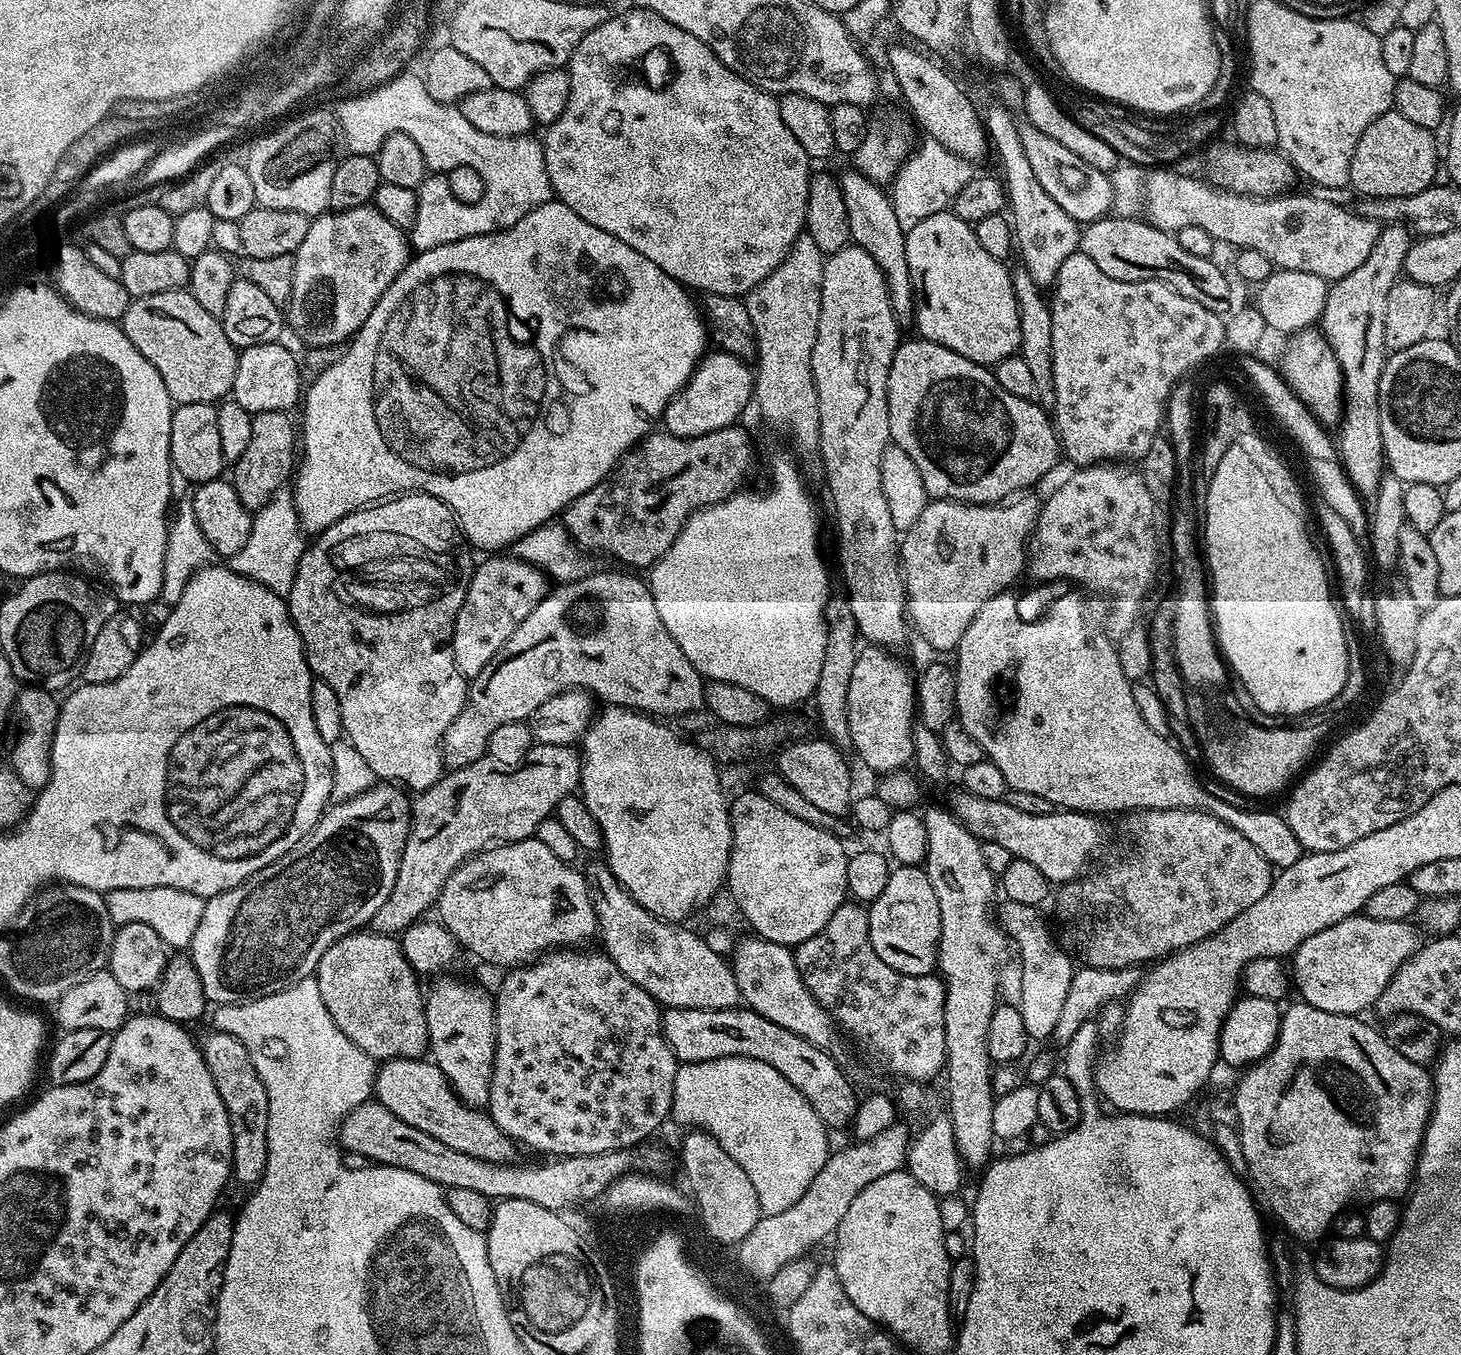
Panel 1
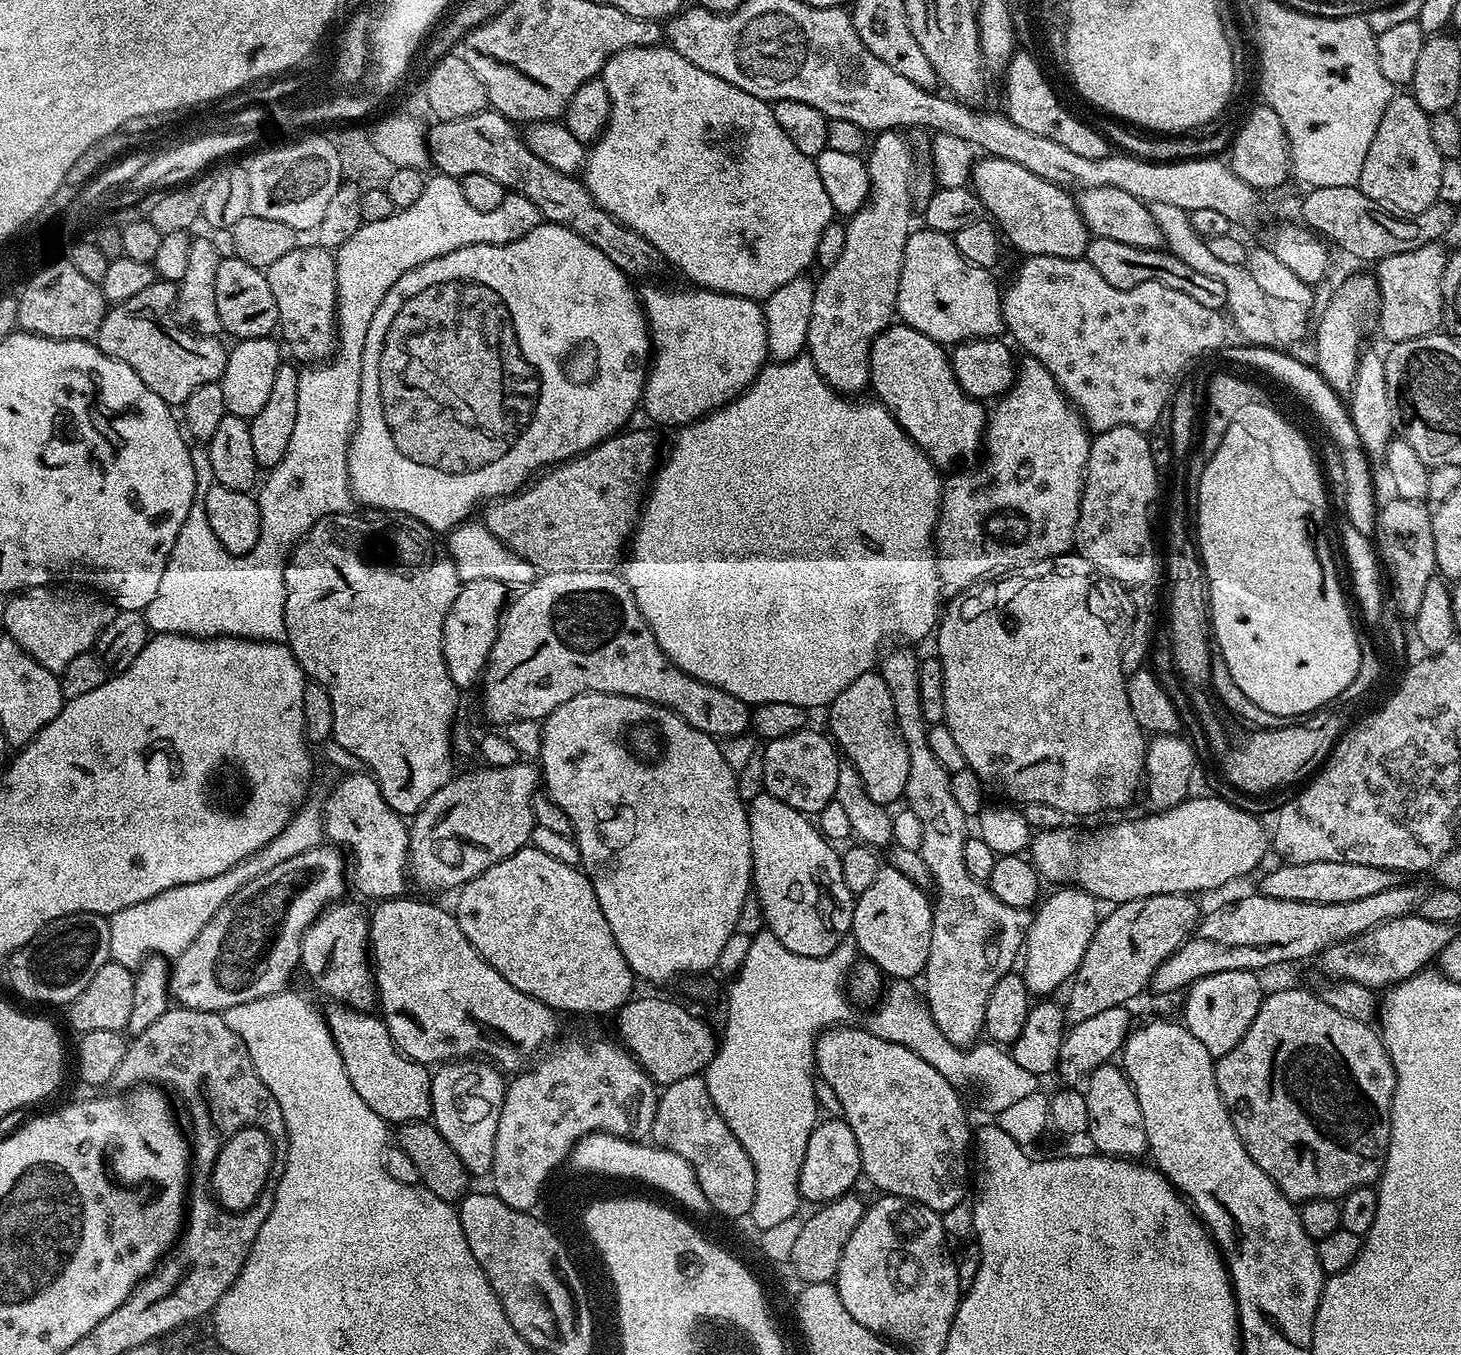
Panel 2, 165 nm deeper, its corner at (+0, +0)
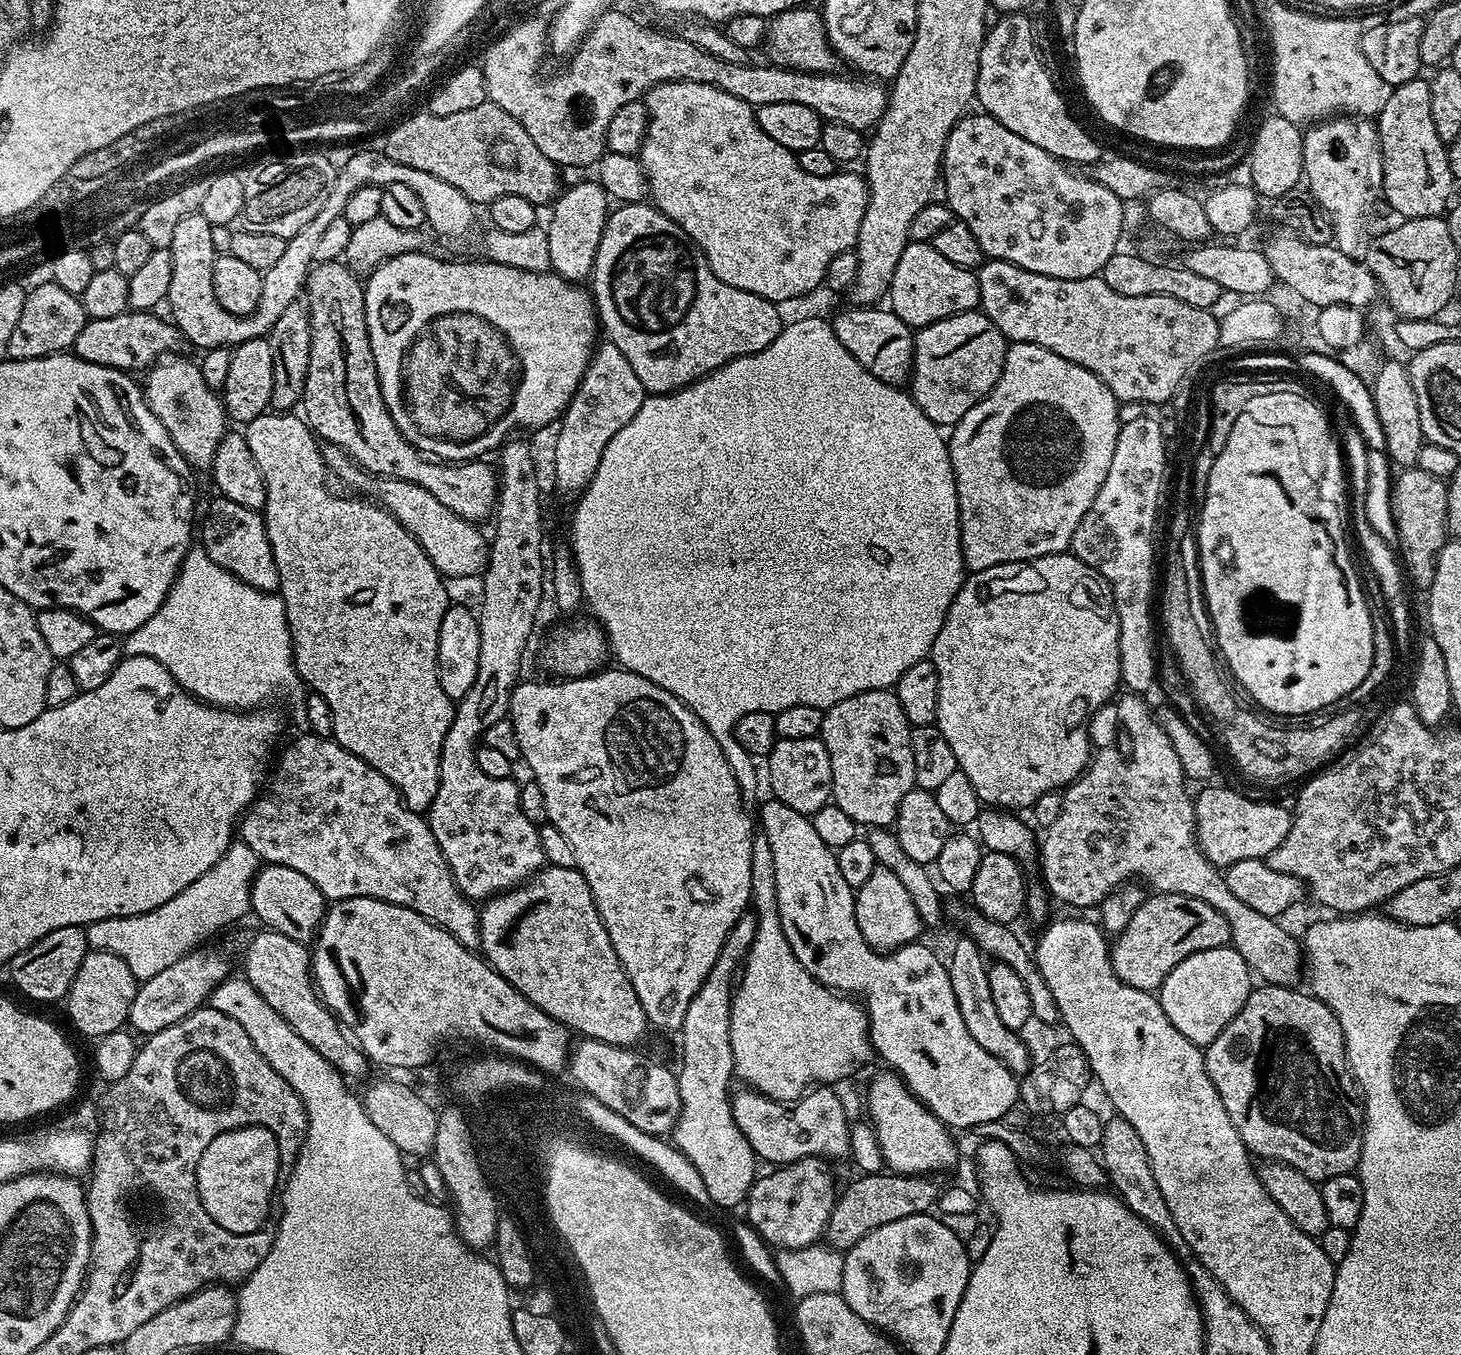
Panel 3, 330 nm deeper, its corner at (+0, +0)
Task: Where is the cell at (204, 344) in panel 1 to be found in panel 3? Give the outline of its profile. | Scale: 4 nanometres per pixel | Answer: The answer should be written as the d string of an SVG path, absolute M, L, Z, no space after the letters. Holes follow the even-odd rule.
M131 310L118 314L118 318L98 318L97 320L88 320L82 326L82 334L72 343L71 351L86 362L94 362L98 366L107 368L118 368L121 370L133 370L132 368L141 368L147 370L156 363L157 360L167 357L173 351L172 348L178 341L178 333L167 319L159 320L155 311L151 312L133 312Z

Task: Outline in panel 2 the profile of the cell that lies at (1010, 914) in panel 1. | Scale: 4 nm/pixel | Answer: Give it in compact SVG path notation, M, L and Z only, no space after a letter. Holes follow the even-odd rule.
M1060 886L1052 891L1056 892L1050 893L1049 896L1047 893L1035 909L1036 916L1034 912L1031 917L1026 937L1026 951L1022 956L1024 981L1029 993L1036 998L1051 997L1051 992L1055 988L1063 989L1076 975L1078 966L1086 954L1086 946L1090 946L1090 938L1098 923L1096 897L1075 886Z

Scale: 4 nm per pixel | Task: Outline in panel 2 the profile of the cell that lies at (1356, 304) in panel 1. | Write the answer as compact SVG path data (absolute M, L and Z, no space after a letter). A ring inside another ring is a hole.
M1375 275L1352 276L1340 284L1340 289L1332 296L1332 301L1324 308L1324 314L1316 328L1316 360L1314 367L1320 371L1322 378L1330 382L1330 386L1341 394L1348 394L1352 389L1355 371L1358 370L1359 358L1365 347L1364 339L1368 336L1368 330L1375 325L1380 311L1380 287L1376 284Z

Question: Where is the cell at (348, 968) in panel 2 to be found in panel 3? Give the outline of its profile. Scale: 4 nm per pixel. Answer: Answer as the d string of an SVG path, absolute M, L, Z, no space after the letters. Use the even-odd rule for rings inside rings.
M264 864L252 879L251 915L261 920L265 929L286 934L286 938L294 938L308 942L320 930L324 920L326 901L322 890L306 878L306 874L298 874L298 870L290 870L290 866L281 864Z

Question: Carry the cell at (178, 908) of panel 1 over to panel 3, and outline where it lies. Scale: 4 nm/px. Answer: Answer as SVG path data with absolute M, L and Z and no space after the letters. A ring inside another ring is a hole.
M185 884L184 889L178 895L170 898L170 902L166 902L146 914L134 914L122 918L102 918L98 922L87 925L86 931L91 951L109 952L122 958L122 962L126 962L126 966L130 966L130 974L134 974L137 982L143 982L154 978L154 974L162 974L162 970L166 970L166 966L174 966L176 960L181 960L187 952L193 951L199 945L196 943L203 936L217 935L221 931L220 908L200 908L200 892L192 892L192 887Z

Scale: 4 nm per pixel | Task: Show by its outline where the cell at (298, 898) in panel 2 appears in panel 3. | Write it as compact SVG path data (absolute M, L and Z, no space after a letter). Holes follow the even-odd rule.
M187 952L174 966L166 966L162 974L154 974L154 978L143 981L134 994L134 1002L130 1006L128 1024L136 1034L151 1034L158 1030L166 1030L174 1022L186 1018L191 1012L205 1007L215 988L221 987L228 976L228 964L216 952Z

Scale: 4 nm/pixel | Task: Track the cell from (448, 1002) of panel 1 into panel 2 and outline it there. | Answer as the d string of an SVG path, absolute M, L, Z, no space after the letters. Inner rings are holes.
M480 1058L444 1062L432 1072L431 1123L450 1142L450 1150L462 1158L462 1166L473 1177L487 1177L492 1171L494 1134L498 1134L498 1114L502 1110L505 1087L500 1069Z

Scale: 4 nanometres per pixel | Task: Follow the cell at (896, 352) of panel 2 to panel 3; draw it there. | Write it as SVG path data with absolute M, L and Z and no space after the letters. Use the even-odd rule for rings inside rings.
M851 307L844 308L836 317L831 317L830 323L838 342L842 342L842 346L846 346L846 350L850 350L850 354L854 354L861 366L874 374L874 378L887 384L907 385L912 375L912 355L916 345L914 329L887 307Z

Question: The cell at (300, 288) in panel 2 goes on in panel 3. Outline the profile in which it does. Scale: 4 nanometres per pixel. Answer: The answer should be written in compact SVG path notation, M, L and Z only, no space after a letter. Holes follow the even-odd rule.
M331 260L325 264L316 264L312 271L308 273L308 283L306 285L306 303L308 313L310 314L310 326L312 327L312 337L310 338L310 370L306 374L306 390L304 391L304 399L302 401L303 415L306 417L306 423L321 441L333 448L340 449L344 455L348 456L353 463L364 469L367 473L376 478L404 479L406 482L413 483L426 490L429 494L434 494L442 505L452 510L460 519L469 520L471 522L479 522L493 515L494 509L498 503L498 472L495 467L492 468L487 463L487 459L466 460L463 462L441 462L435 458L425 458L416 447L406 442L406 438L402 438L402 434L398 430L398 426L394 422L394 418L390 418L386 402L382 398L382 390L378 382L378 370L374 362L374 354L370 346L370 334L366 326L366 310L364 309L364 284L361 277L347 263Z

